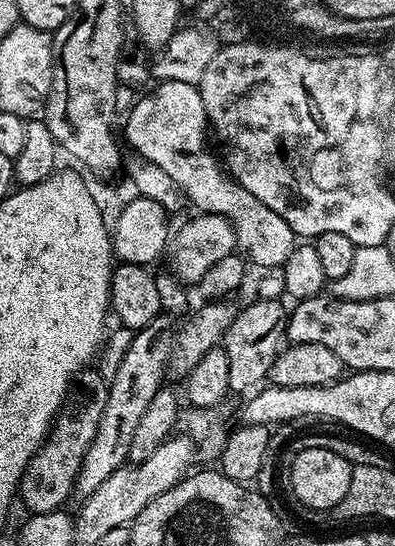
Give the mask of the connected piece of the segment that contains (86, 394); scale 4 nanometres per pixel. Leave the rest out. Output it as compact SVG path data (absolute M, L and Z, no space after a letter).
M96 367L81 369L75 378L74 388L64 398L64 404L56 413L56 420L52 422L48 436L30 459L20 480L18 501L28 508L29 514L54 513L67 506L64 504L67 503L68 496L73 496L82 459L86 459L86 451L90 451L90 443L94 443L94 435L98 431L107 398L106 377L103 377Z

